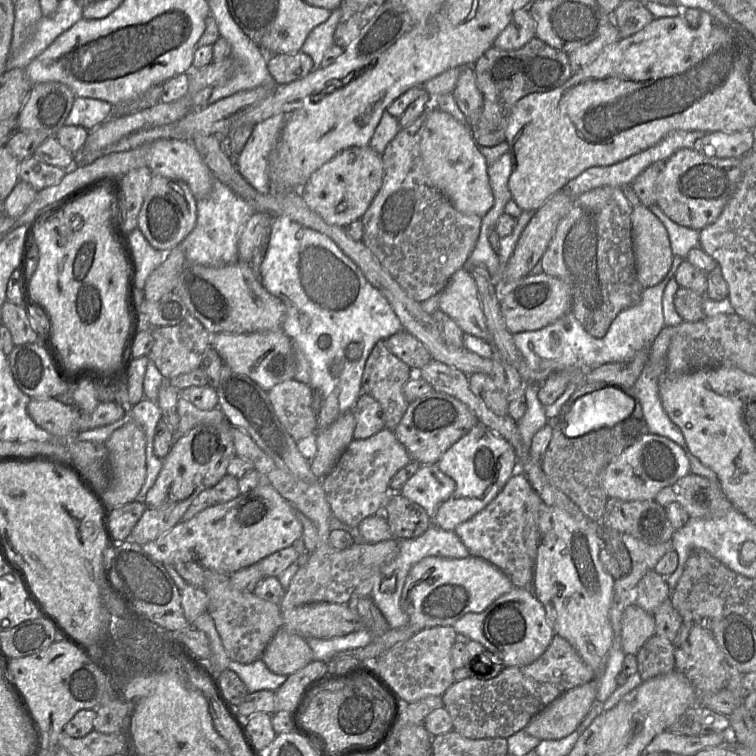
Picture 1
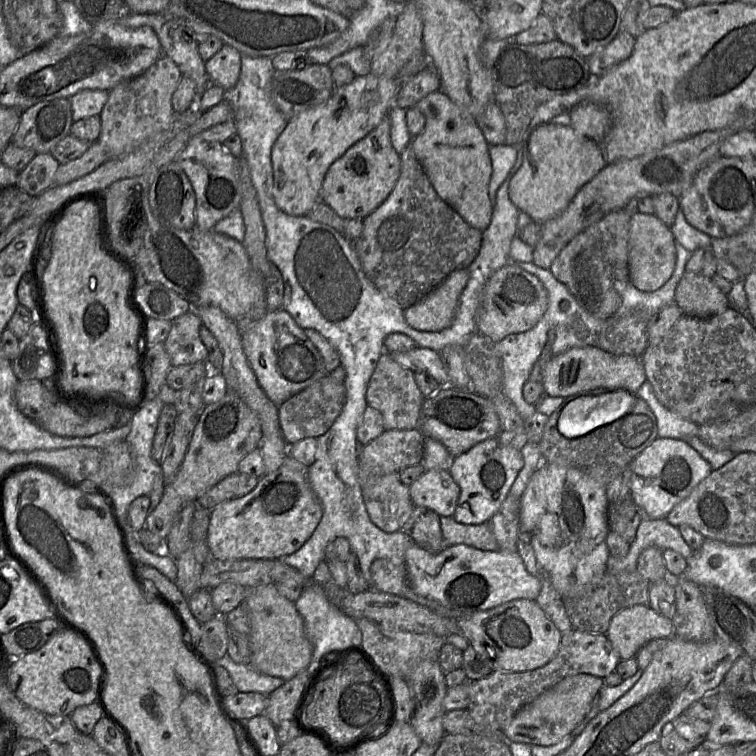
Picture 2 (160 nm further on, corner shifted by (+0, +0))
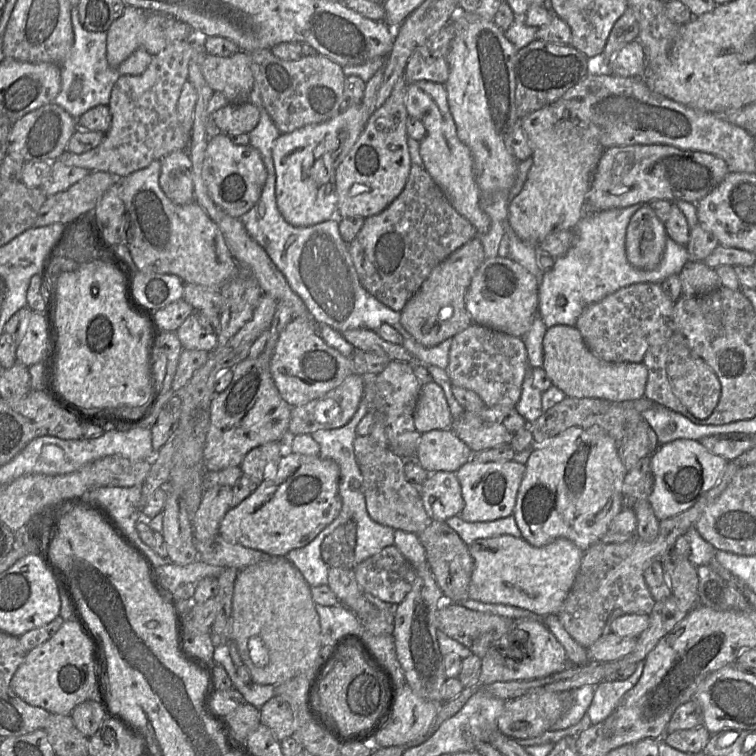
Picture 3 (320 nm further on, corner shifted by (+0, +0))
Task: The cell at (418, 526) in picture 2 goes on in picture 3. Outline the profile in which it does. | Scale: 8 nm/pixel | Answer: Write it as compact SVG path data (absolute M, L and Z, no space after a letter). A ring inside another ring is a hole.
M431 519L430 524L417 535L425 549L428 565L444 595L457 604L468 600L468 589L474 567L468 545L445 521Z

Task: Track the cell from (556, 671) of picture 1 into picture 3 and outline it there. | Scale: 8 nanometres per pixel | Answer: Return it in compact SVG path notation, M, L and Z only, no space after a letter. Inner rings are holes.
M614 633L602 636L586 649L590 662L605 663L621 659L631 653L637 644L635 637L621 637Z

